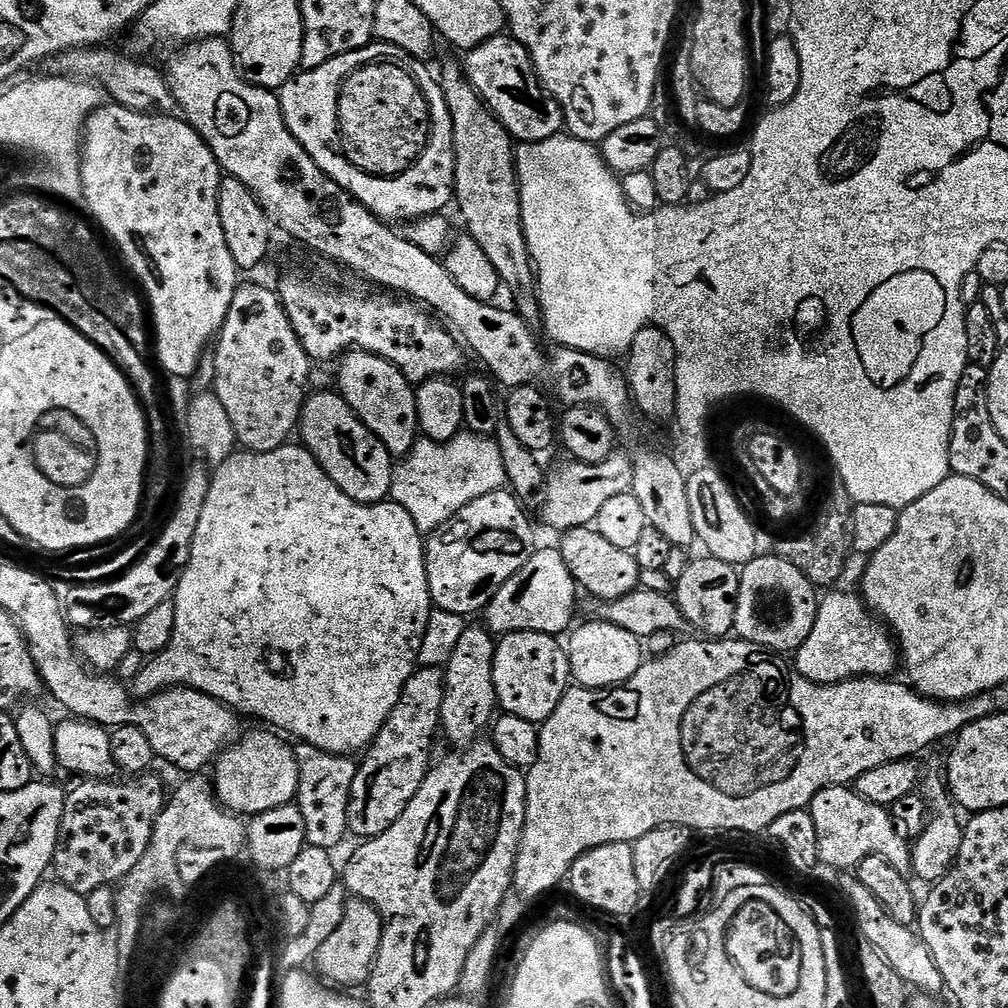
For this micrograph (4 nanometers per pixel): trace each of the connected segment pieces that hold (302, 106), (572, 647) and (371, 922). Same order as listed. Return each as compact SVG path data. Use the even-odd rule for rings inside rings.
M373 42L369 44L367 48L361 48L358 52L347 52L317 68L297 71L296 75L291 76L291 78L279 88L278 95L280 97L280 109L284 115L286 126L292 131L294 138L298 138L298 142L304 147L306 154L310 154L310 158L319 161L322 156L320 153L320 140L331 142L334 137L336 137L335 102L337 85L342 84L344 73L348 72L349 68L356 67L356 64L360 63L362 56L366 56L368 53L371 55L386 54L388 57L397 57L403 61L408 58L402 50L398 50L394 46Z
M593 618L589 624L577 623L566 640L566 651L572 680L581 688L618 688L634 674L638 674L646 659L646 648L641 637L614 626L608 620Z
M349 899L346 914L342 914L342 923L334 929L330 938L326 938L326 942L322 942L322 946L318 946L318 954L314 961L315 971L329 985L339 986L344 990L356 990L352 988L358 987L359 984L360 987L367 985L372 967L376 964L383 929L384 919L373 904L365 900Z

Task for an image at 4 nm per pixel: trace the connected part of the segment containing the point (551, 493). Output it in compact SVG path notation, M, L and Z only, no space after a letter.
M613 450L608 459L597 464L567 462L561 468L553 472L551 469L547 473L539 508L545 522L557 528L557 533L563 534L570 528L591 525L598 518L598 510L602 510L605 502L610 502L610 498L618 498L618 494L632 491L634 460L631 455L620 451Z

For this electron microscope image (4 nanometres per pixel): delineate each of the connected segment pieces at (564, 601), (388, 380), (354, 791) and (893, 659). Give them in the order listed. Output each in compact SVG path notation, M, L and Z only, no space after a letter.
M555 547L543 548L533 552L526 566L522 566L514 578L507 580L488 603L486 627L489 632L541 632L547 636L559 637L560 632L567 633L573 627L572 615L576 612L578 585L566 568L562 554Z
M349 351L339 364L339 395L356 411L356 417L383 442L393 458L407 456L408 451L416 445L420 426L416 388L393 364L369 352Z
M417 667L398 698L398 706L382 726L370 747L363 753L350 790L348 831L354 837L371 838L390 830L402 810L418 794L418 786L434 763L432 739L441 731L440 711L444 697L444 674L438 667Z
M829 591L828 596L819 601L816 606L814 630L810 630L810 638L794 653L794 667L810 682L815 684L841 684L843 680L857 678L888 678L892 671L898 668L902 657L898 641L891 628L864 603L856 592L842 593Z

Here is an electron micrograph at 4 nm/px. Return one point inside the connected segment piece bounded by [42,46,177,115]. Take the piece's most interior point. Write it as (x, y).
(136, 85)

